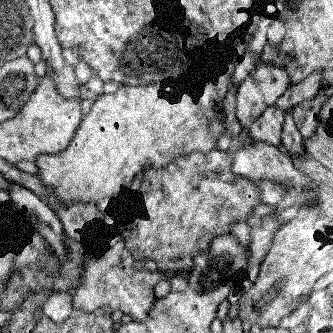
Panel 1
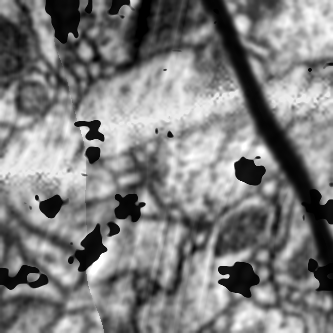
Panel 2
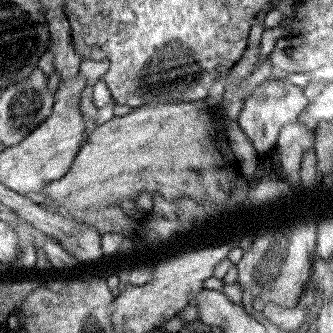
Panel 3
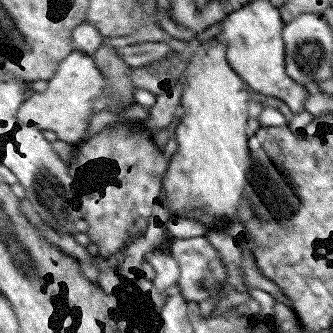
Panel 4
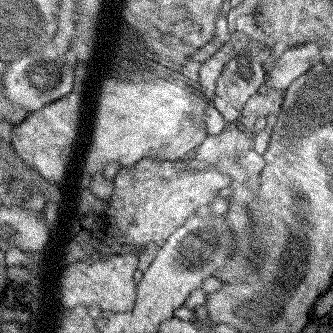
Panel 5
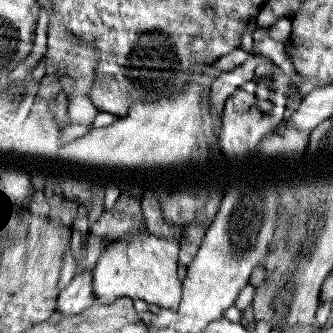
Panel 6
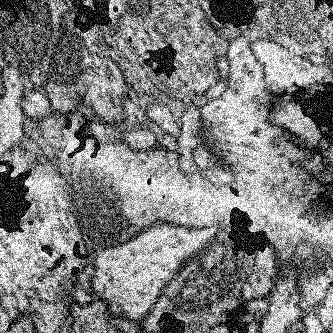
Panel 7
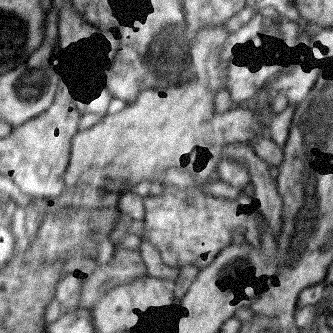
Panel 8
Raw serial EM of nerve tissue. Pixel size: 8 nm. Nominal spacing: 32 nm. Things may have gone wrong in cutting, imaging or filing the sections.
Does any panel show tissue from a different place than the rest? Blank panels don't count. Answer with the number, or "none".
7

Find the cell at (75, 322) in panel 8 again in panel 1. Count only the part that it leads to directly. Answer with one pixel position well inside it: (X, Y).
(59, 308)

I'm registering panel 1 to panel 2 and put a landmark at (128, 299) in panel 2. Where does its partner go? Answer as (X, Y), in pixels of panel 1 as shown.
(106, 330)

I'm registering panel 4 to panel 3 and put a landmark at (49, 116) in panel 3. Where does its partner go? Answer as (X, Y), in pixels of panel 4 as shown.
(286, 71)

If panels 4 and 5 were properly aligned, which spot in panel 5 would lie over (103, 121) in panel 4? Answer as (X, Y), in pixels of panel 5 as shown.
(110, 246)

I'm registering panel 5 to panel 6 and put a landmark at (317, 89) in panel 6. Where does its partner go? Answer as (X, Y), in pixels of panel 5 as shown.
(289, 47)

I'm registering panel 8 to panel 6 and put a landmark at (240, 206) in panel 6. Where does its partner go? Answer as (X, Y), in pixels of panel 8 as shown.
(229, 265)

